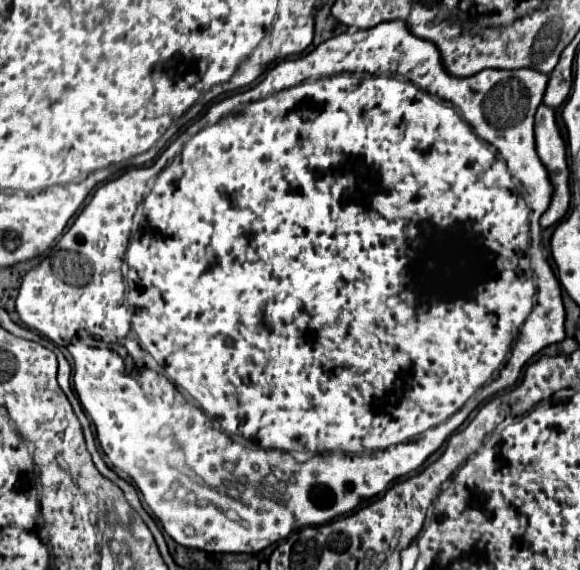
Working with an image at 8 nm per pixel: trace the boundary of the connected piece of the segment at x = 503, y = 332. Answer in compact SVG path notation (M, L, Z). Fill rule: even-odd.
M384 21L384 23L380 23L380 25L376 25L376 27L372 27L372 29L364 29L364 31L354 31L354 33L342 33L342 35L336 35L336 37L332 37L332 39L328 39L328 41L324 41L324 43L320 43L320 45L318 45L318 47L316 47L316 49L314 49L314 51L310 51L310 53L308 53L308 55L304 55L304 57L298 57L298 59L288 59L288 61L282 61L282 63L278 63L278 65L276 65L276 67L272 67L272 69L270 69L270 71L268 71L268 73L266 73L266 75L264 75L264 79L262 79L262 81L260 81L260 83L258 83L258 85L256 85L256 87L252 87L252 88L249 88L249 89L246 89L246 91L239 91L239 92L236 92L236 93L234 93L234 95L230 95L230 97L226 97L226 99L222 99L222 101L218 101L218 103L214 103L214 105L210 105L210 109L208 109L208 111L206 111L206 113L204 113L204 115L202 115L202 117L200 117L200 119L198 119L198 121L196 121L196 123L193 123L193 124L192 124L192 125L190 125L190 127L188 127L188 129L186 129L186 130L185 130L185 131L184 131L184 132L183 132L183 133L181 133L181 134L180 134L180 135L178 135L178 136L177 136L177 137L176 137L176 141L174 141L174 143L172 143L172 145L170 145L170 147L168 147L168 149L166 149L166 151L164 151L164 153L162 153L162 155L160 155L160 157L158 157L158 159L156 159L156 161L154 161L154 163L152 163L152 165L148 165L148 167L134 167L134 169L128 169L128 171L126 171L126 173L124 173L124 175L120 175L120 177L118 177L118 179L112 179L112 181L108 181L108 183L104 183L104 185L100 185L100 187L98 187L98 189L96 189L96 193L94 193L94 195L92 195L92 199L90 199L90 203L88 203L88 205L86 205L86 207L84 207L84 209L82 209L82 211L80 211L80 215L78 215L78 217L76 217L76 221L74 221L74 223L72 223L72 227L70 227L70 229L68 229L68 231L66 231L66 233L64 233L64 235L62 235L62 239L60 239L60 241L58 241L58 243L56 243L56 245L54 245L54 249L52 249L52 251L50 251L50 255L48 255L48 257L46 257L46 259L44 259L44 261L40 261L40 263L38 263L38 265L36 265L36 267L34 267L34 269L32 269L32 271L28 271L28 273L26 273L26 275L24 275L24 279L22 279L22 287L20 287L20 293L18 293L18 299L16 299L16 311L18 311L18 315L20 315L20 321L22 321L22 323L24 323L24 325L26 325L26 327L30 327L30 329L34 329L34 331L38 331L38 333L40 333L40 335L44 335L44 337L48 337L48 339L52 339L52 341L54 341L54 343L56 343L56 345L60 345L60 343L62 343L62 345L64 345L64 347L66 347L66 349L68 349L68 351L70 351L70 355L72 355L72 357L74 357L74 389L76 389L76 393L78 393L78 397L80 397L80 403L82 403L82 407L84 407L84 411L86 411L86 413L88 413L88 417L90 417L90 419L92 419L92 421L94 421L94 425L96 425L96 435L98 435L98 441L100 441L100 447L102 447L102 449L103 449L103 451L104 451L104 453L105 453L105 454L106 454L106 455L108 455L108 459L110 459L110 463L109 463L109 466L111 466L111 467L112 467L112 469L113 469L113 470L114 470L114 472L115 472L115 473L116 473L116 474L117 474L117 475L119 475L119 476L120 476L120 477L121 477L121 476L122 476L122 477L123 477L123 476L126 476L126 477L130 477L130 479L134 479L134 483L136 483L136 487L138 487L138 489L140 489L140 491L142 491L142 495L144 495L144 501L146 501L146 503L148 503L148 507L150 507L150 509L152 509L152 513L154 513L154 515L156 515L156 519L158 519L158 521L160 521L160 523L162 523L162 527L164 527L164 531L166 531L166 533L168 533L168 535L170 535L170 537L172 537L172 539L174 539L174 541L176 541L176 543L180 543L180 545L184 545L184 547L190 547L190 549L202 549L202 551L210 551L210 553L256 553L256 551L262 551L262 549L264 549L264 547L268 547L268 545L272 545L272 543L276 543L276 541L282 541L282 539L284 539L284 537L286 537L286 535L288 535L288 533L290 533L290 531L292 531L292 529L296 529L296 527L304 527L304 525L322 525L322 523L328 523L328 521L332 521L332 519L334 519L334 517L340 517L340 515L344 515L344 513L348 513L348 511L352 511L352 509L354 509L354 507L356 507L356 505L359 505L359 503L360 503L360 502L361 502L361 501L366 501L366 499L370 499L370 497L374 497L374 495L378 495L378 493L382 493L382 491L386 491L386 489L388 489L388 485L390 485L390 483L392 483L392 481L394 481L394 479L400 479L400 477L406 477L406 475L408 475L408 473L412 473L412 471L414 471L414 469L418 469L418 467L420 467L420 465L422 465L422 463L424 463L424 461L426 461L426 457L428 457L428 455L430 455L430 453L432 453L432 451L436 451L436 449L438 449L438 447L440 447L440 445L442 445L442 443L444 443L444 441L446 441L446 439L448 439L448 437L450 437L450 433L452 433L452 431L456 431L456 429L458 429L458 427L460 427L460 425L462 425L462 423L464 423L464 419L466 419L466 417L468 417L468 415L470 415L470 411L472 411L472 409L474 409L474 407L476 407L476 405L478 405L478 403L480 403L480 401L484 401L484 399L488 399L488 397L490 397L490 395L494 395L494 391L502 391L502 389L506 389L506 387L508 387L508 385L512 385L512 383L516 383L516 381L518 381L518 377L520 377L520 369L522 369L522 367L524 367L524 365L526 365L526 361L530 361L530 359L532 359L532 355L536 355L536 353L538 353L538 351L540 351L540 349L542 349L542 347L546 347L546 345L550 345L550 343L558 343L558 341L560 341L560 339L564 339L564 305L562 305L562 293L561 293L561 292L562 292L562 286L561 286L561 284L560 284L560 283L559 283L559 281L558 281L558 279L557 279L557 277L556 277L556 276L555 276L555 274L554 274L554 271L552 271L552 269L551 269L551 267L550 267L550 264L549 264L549 262L548 262L548 260L547 260L547 258L546 258L546 257L545 257L545 256L544 256L544 254L543 254L543 249L542 249L542 243L541 243L541 240L542 240L542 236L541 236L541 230L542 230L542 228L541 228L541 227L540 227L540 223L539 223L539 219L540 219L540 217L541 217L541 215L542 215L542 213L544 213L544 211L546 211L546 209L547 209L547 208L548 208L548 205L549 205L549 204L550 204L550 195L552 195L552 185L550 185L550 183L548 183L548 173L546 173L546 171L544 171L544 165L542 165L542 163L540 163L540 159L538 159L538 155L536 155L536 149L534 149L534 131L532 131L532 119L534 119L534 113L536 113L536 109L538 109L538 105L540 105L540 103L542 103L542 95L544 95L544 89L546 89L546 83L548 83L548 75L542 75L542 73L538 73L538 71L532 71L532 69L516 69L516 71L504 71L504 69L484 69L484 71L480 71L480 73L476 73L476 75L472 75L472 77L460 77L460 79L458 79L458 77L452 77L452 75L448 75L448 73L446 73L446 71L444 71L444 67L442 67L442 63L440 63L440 53L438 53L438 49L436 49L436 45L434 45L434 43L432 43L432 41L426 41L426 39L420 39L420 37L416 37L416 35L412 35L412 33L410 33L410 31L408 31L408 29L406 29L406 23L404 23L404 21ZM124 257L126 257L126 263L128 263L128 275L126 275L126 277L128 277L128 283L130 283L130 287L128 287L128 291L126 291L126 283L124 283L124 273L122 273L122 263L124 263ZM132 329L134 329L134 333L136 333L136 335L138 335L138 341L136 341L136 339L126 339L126 335L128 335L128 333L130 333L130 331L132 331ZM86 333L90 333L90 335L92 335L92 337L94 337L94 339L98 339L98 341L104 341L104 343L114 343L114 341L122 341L122 345L124 345L124 347L126 347L126 353L124 353L124 355L120 355L120 353L118 353L118 351L116 351L116 349L112 349L112 347L106 347L106 349L104 349L104 347L102 347L102 345L94 345L94 343L92 343L92 341L90 341L90 339L86 339ZM144 351L146 351L146 353L150 353L150 355L152 355L152 357L154 357L154 361L156 361L156 363L158 363L158 365L160 365L160 371L154 371L154 369L150 369L150 367L148 367L148 365L146 365L146 363L144 363ZM508 351L510 351L510 359L508 359L508 363L506 363L506 365L504 365L504 367L502 367L502 369L500 369L500 375L498 375L498 377L496 377L496 379L494 379L494 381L490 381L490 379L492 379L492 377L494 377L494 373L496 373L496 371L498 371L498 367L500 367L500 365L502 365L502 363L504 363L504 359L506 359L506 355L508 355ZM233 437L238 437L238 440L239 440L239 439L240 439L240 443L235 443L235 442L231 442L231 438L233 438ZM288 451L310 451L310 453L322 453L322 455L314 455L314 457L312 457L312 459L308 459L308 461L304 461L304 463L298 463L298 461L294 461L294 457L292 457L292 455L290 455L290 453L288 453ZM200 455L206 455L206 461L196 461L196 459L200 459ZM240 482L241 482L241 483L246 483L246 485L249 485L249 483L250 483L250 493L252 493L252 501L242 501L242 499L234 499L234 497L230 497L230 496L228 496L228 495L223 495L223 494L220 494L220 493L219 493L219 492L218 492L218 491L217 491L217 490L215 490L215 489L212 489L212 488L208 488L208 487L220 487L220 491L232 491L232 487L238 487L238 485L240 485Z

